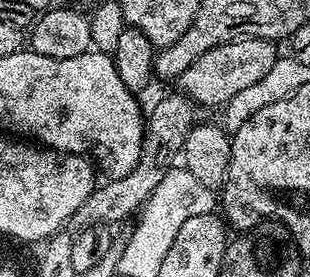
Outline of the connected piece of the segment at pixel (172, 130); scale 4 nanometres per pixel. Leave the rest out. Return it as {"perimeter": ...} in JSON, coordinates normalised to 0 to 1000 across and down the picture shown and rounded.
{"perimeter":[[[568,332],[519,354],[494,383],[494,401],[477,401],[468,430],[468,477],[455,487],[455,545],[448,578],[435,578],[435,606],[410,621],[410,635],[368,643],[342,653],[342,671],[316,668],[268,722],[268,736],[235,769],[232,812],[248,812],[252,834],[277,830],[287,816],[326,816],[339,801],[390,801],[400,787],[439,776],[468,726],[513,679],[513,650],[539,635],[539,621],[561,610],[568,578],[597,538],[597,509],[613,477],[623,473],[629,430],[623,397],[629,372],[606,339]]]}

